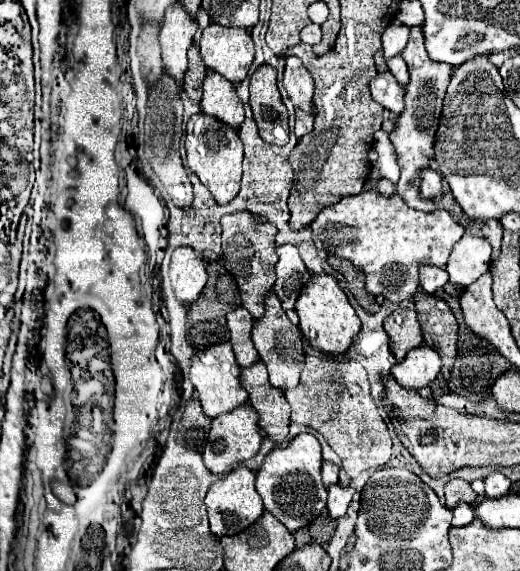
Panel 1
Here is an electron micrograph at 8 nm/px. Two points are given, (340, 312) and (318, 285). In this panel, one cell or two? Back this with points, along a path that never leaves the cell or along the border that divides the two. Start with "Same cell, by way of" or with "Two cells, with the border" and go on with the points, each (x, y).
Same cell, by way of (330, 295)

